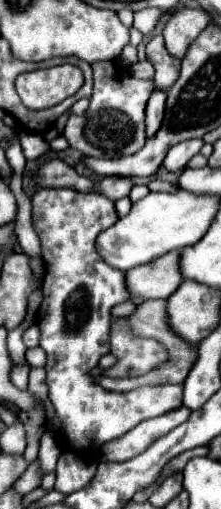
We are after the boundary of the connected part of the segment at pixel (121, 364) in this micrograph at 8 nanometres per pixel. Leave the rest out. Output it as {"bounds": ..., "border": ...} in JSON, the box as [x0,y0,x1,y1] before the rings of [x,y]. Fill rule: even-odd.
{"bounds":[105,320,167,376],"border":[[[115,320],[111,326],[111,354],[117,356],[117,364],[105,370],[107,376],[137,376],[157,368],[167,354],[155,340],[133,338],[123,320]]]}

